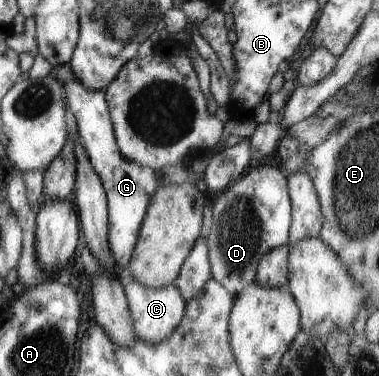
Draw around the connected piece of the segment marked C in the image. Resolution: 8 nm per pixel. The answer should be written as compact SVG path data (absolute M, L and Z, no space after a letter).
M127 279L123 289L137 340L145 343L159 343L167 339L173 333L173 329L177 329L177 325L181 323L181 317L185 313L185 303L172 284L159 288L143 287L141 283Z

